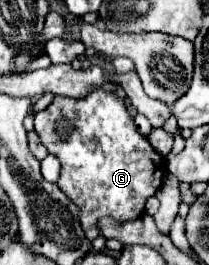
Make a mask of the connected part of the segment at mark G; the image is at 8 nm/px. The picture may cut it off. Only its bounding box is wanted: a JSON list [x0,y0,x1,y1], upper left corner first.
[35,89,167,241]

